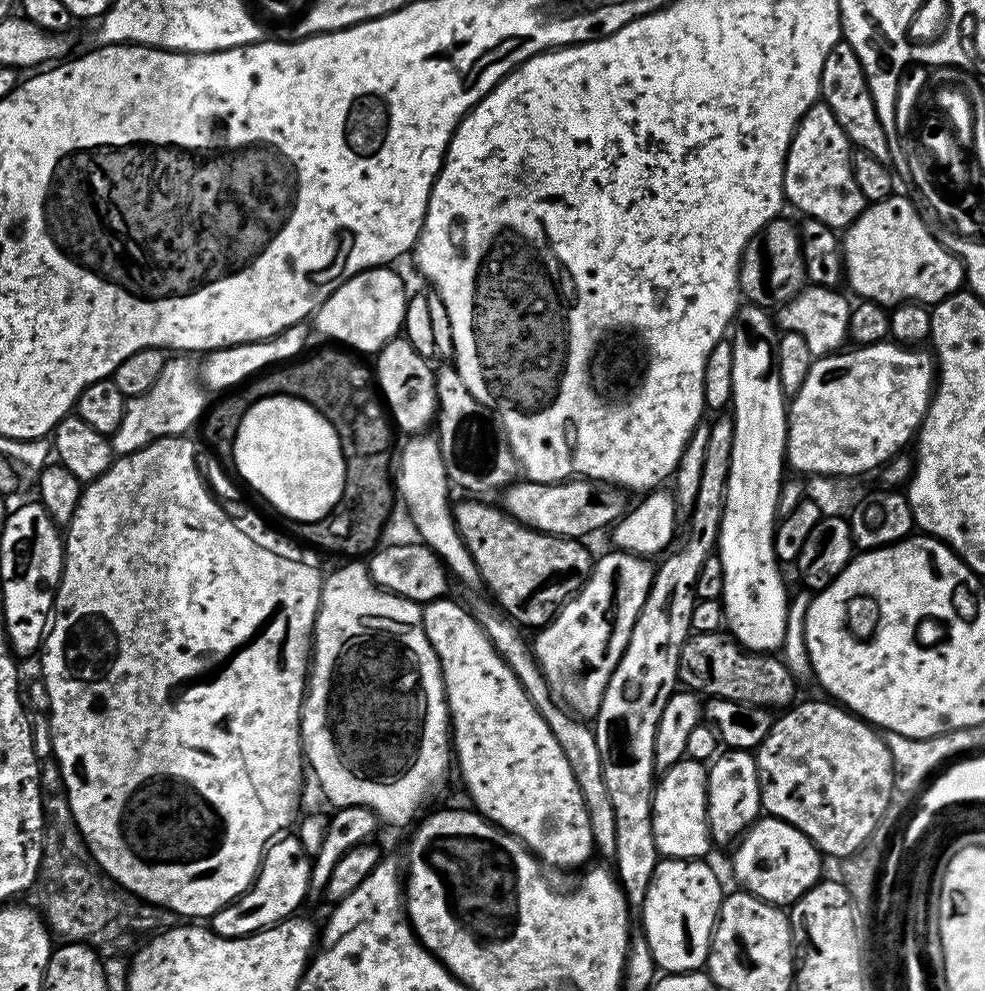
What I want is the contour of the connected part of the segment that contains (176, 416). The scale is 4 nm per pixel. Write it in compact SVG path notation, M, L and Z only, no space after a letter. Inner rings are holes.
M165 374L146 390L141 396L127 397L122 414L122 422L118 422L118 430L112 433L113 453L122 456L131 456L133 452L139 452L153 440L160 440L164 436L182 436L189 431L192 423L199 421L202 416L200 404L196 400L188 400L188 387L192 380L188 376L171 376Z

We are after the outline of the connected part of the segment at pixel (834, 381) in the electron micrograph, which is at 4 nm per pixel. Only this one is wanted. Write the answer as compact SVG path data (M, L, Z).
M873 342L853 349L853 352L840 350L813 359L806 382L791 401L790 435L804 444L802 452L806 452L808 460L812 456L812 446L818 448L818 464L804 464L804 474L812 474L816 468L832 468L832 478L859 477L856 468L864 469L866 474L871 473L868 464L873 464L875 469L880 468L876 460L882 466L887 465L892 459L888 452L897 455L892 448L899 453L901 450L896 444L904 448L900 440L908 444L904 436L911 441L913 438L908 432L917 435L918 430L912 424L919 429L924 423L920 414L920 408L928 408L924 405L924 388L934 388L934 376L928 373L928 364L924 364L924 360L916 360L907 347L896 342Z

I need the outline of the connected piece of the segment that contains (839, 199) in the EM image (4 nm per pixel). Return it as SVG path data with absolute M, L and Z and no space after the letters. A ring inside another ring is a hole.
M826 110L804 116L792 136L791 146L784 163L783 188L785 199L807 217L812 216L837 230L845 229L860 216L866 199L850 168L849 135L838 120Z

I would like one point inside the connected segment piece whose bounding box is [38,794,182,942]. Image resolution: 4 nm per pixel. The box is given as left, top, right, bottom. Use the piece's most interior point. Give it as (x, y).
(83, 904)

